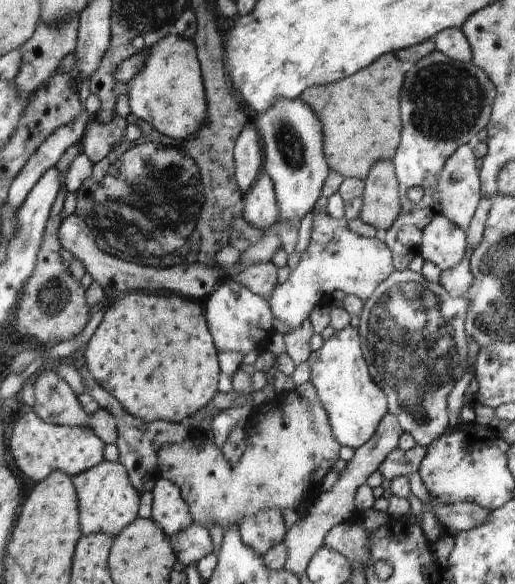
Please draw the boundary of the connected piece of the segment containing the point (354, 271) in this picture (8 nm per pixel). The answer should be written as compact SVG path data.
M318 211L314 213L313 231L308 247L301 254L297 267L289 274L283 283L278 283L275 292L270 295L271 311L275 317L282 321L289 332L293 332L315 307L323 303L325 297L329 297L333 291L343 291L345 295L356 295L365 301L371 298L381 283L385 282L394 273L393 252L381 238L366 238L352 232L348 227L348 220L344 217L335 219L327 213Z

